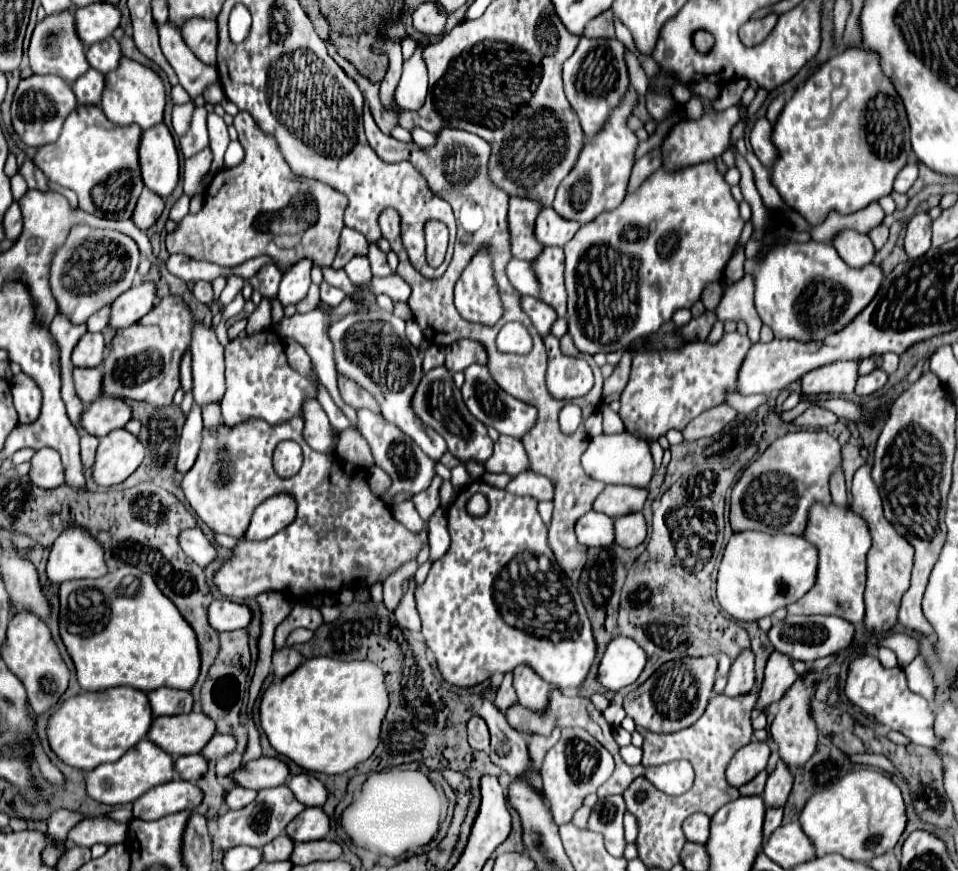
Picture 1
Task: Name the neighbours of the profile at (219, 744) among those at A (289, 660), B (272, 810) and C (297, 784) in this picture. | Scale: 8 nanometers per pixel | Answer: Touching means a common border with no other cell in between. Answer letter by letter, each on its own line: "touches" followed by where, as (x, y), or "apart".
A: apart
B: apart
C: apart

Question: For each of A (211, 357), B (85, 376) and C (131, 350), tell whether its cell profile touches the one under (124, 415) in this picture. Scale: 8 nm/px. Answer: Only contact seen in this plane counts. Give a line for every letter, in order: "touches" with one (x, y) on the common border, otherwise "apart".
A: apart
B: touches (94, 400)
C: touches (117, 397)

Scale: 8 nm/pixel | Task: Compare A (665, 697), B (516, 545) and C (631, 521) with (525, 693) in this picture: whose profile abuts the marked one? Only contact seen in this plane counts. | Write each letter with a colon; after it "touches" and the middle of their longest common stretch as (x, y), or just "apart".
A: apart
B: touches (535, 672)
C: apart

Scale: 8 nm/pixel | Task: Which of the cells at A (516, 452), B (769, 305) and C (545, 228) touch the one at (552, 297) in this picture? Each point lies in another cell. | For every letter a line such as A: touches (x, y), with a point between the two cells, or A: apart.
A: apart
B: apart
C: touches (554, 245)

